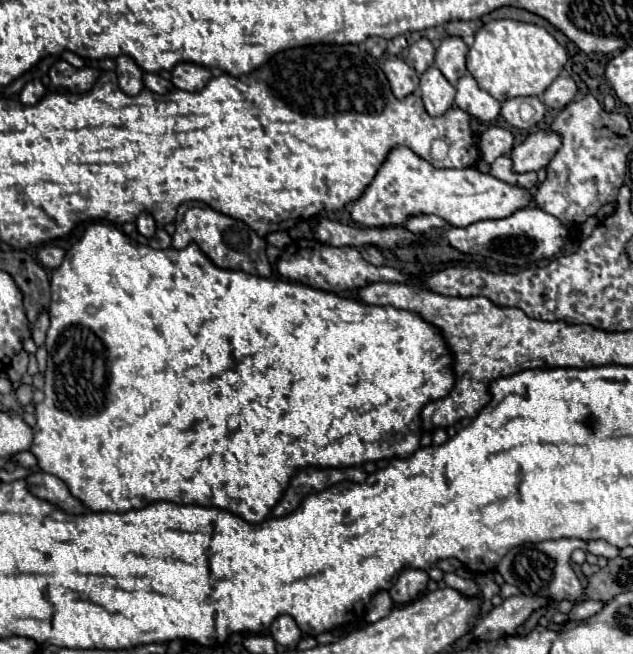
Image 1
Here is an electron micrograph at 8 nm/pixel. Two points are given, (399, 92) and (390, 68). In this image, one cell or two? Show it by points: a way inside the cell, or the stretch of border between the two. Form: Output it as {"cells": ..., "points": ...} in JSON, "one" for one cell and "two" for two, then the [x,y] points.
{"cells":"one","points":[[399,80],[399,69]]}

